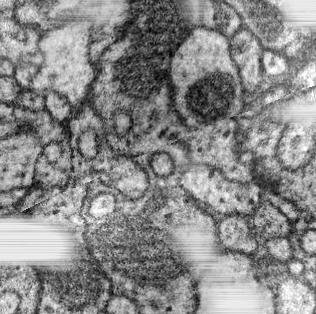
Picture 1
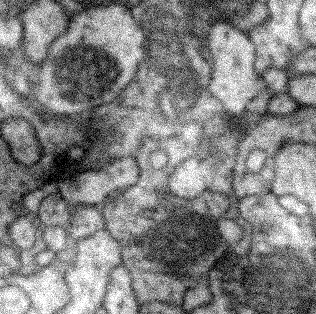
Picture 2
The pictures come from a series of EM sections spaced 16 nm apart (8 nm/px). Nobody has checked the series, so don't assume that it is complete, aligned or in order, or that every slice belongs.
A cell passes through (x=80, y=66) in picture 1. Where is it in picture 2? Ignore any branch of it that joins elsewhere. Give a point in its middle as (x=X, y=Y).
(x=232, y=54)

